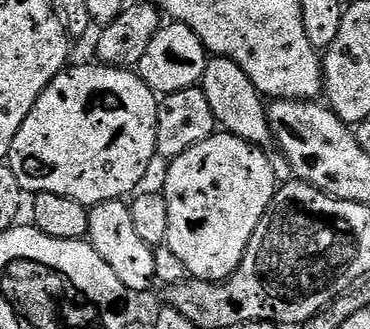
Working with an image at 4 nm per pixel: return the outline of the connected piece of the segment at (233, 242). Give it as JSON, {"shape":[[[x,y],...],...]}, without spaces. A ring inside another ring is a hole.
{"shape":[[[224,130],[214,132],[211,138],[191,146],[191,150],[187,150],[175,157],[174,160],[168,161],[166,168],[169,169],[165,172],[165,188],[163,187],[163,195],[167,202],[167,238],[165,239],[165,244],[171,250],[171,254],[175,254],[175,258],[179,258],[179,262],[183,264],[186,273],[192,279],[211,280],[214,282],[227,279],[243,262],[243,254],[251,242],[251,234],[255,234],[255,226],[259,226],[263,214],[267,214],[267,206],[271,206],[271,198],[276,194],[279,187],[279,174],[272,168],[268,155],[260,147],[249,144],[243,138],[233,136]]]}

